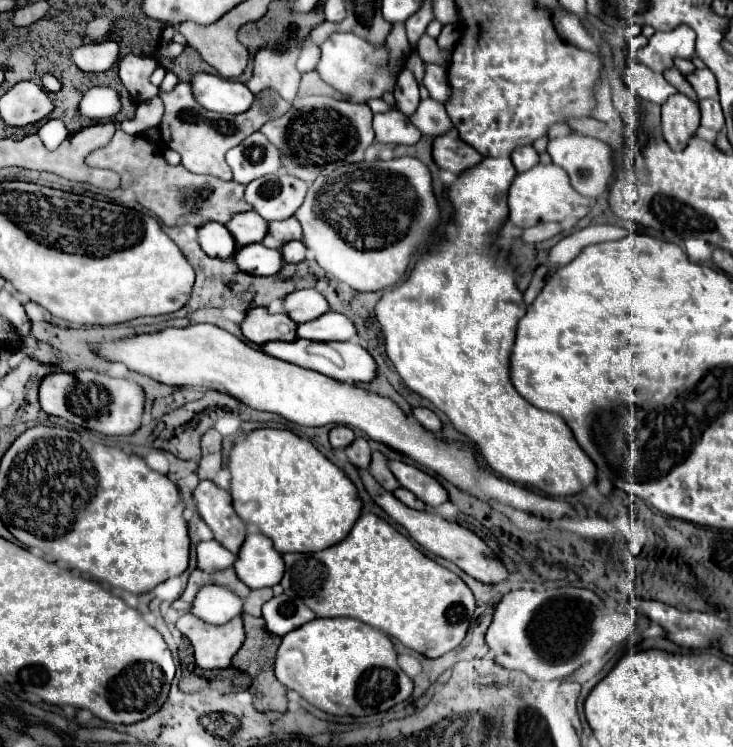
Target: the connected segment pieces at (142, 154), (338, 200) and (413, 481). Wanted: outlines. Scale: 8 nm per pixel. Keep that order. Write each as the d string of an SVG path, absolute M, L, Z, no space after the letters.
M117 130L107 146L87 156L87 164L93 168L109 168L117 172L121 176L121 186L131 188L137 196L137 202L151 210L167 226L175 226L181 222L201 226L209 220L225 224L231 218L231 214L253 210L253 206L243 198L243 184L235 180L225 182L207 174L193 174L187 172L181 164L169 166L159 146L155 146L141 134L129 136L123 130Z
M411 156L389 162L359 162L345 164L329 176L319 176L307 190L305 202L293 214L303 228L303 244L307 258L313 258L325 272L349 284L353 290L371 292L393 286L405 272L409 256L417 244L427 236L429 228L439 220L439 206L431 188L431 174L427 166Z
M389 460L389 470L403 488L411 490L427 506L439 506L447 500L447 490L439 484L439 480L417 466L405 464L401 460Z

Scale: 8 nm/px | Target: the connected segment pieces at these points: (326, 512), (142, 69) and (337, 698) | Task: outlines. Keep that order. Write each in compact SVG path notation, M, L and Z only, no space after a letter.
M261 428L261 430L253 430L243 442L235 444L233 450L231 450L231 458L229 458L229 470L231 470L231 498L233 498L233 508L235 512L239 514L239 518L245 522L245 524L255 524L267 538L273 540L273 546L279 554L287 554L287 552L319 552L319 550L325 550L333 544L339 544L341 540L345 540L345 536L351 532L353 524L357 522L359 514L361 514L361 498L357 494L357 488L355 484L347 478L347 474L337 468L333 462L329 462L309 440L303 440L299 436L295 436L293 432L289 430L275 430L275 428Z
M127 54L119 60L119 78L123 86L129 90L129 94L139 102L145 102L159 94L157 86L149 82L149 76L153 74L155 68L157 68L157 62L149 56Z
M315 618L285 634L275 658L275 676L283 686L299 692L309 704L333 716L367 716L385 712L385 688L381 684L393 684L393 706L407 700L413 692L413 680L397 666L397 654L389 636L355 618Z

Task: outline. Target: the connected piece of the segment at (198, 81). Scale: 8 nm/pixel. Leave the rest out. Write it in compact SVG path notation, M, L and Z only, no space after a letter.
M195 72L191 76L191 90L195 100L211 112L241 114L255 100L245 84L205 72Z

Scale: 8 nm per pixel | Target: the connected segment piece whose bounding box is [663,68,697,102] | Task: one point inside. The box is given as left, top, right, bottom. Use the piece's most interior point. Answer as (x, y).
(672, 75)

